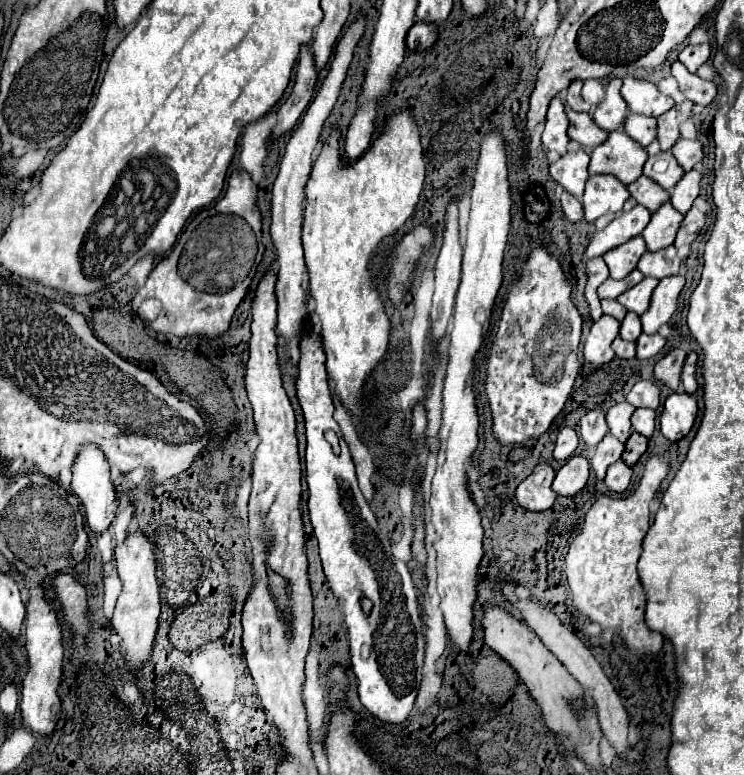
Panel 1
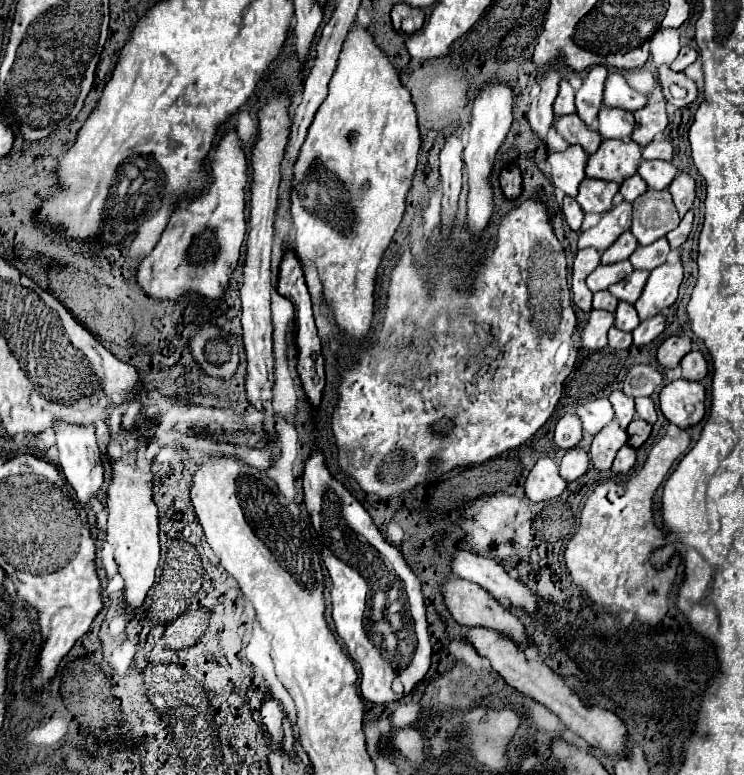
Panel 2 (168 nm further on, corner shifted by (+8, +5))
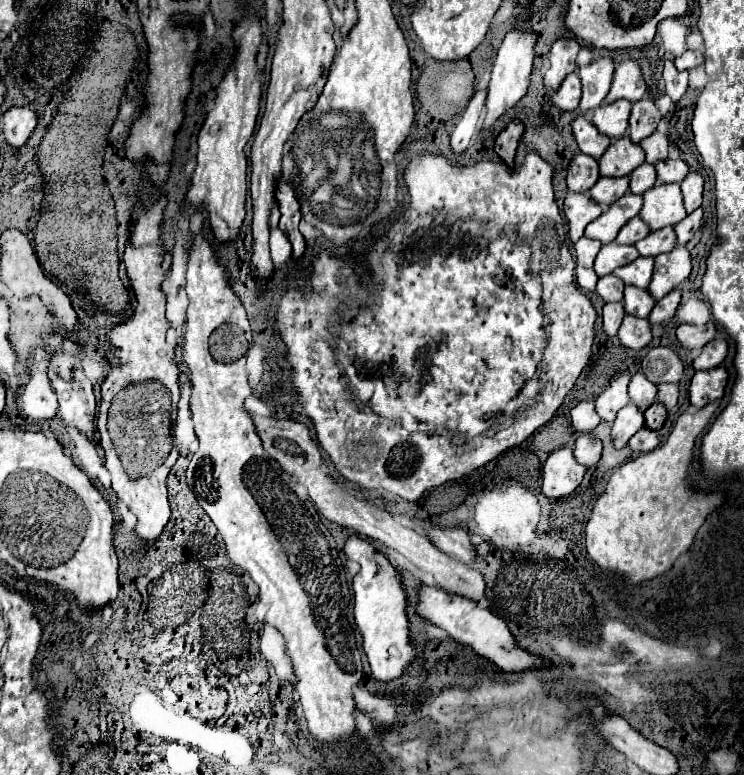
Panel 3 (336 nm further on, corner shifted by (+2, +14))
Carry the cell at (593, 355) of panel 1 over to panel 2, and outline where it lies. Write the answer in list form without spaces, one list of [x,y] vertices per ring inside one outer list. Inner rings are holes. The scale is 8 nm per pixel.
[[[592,310],[588,324],[582,328],[582,346],[590,350],[604,348],[612,324],[614,324],[614,314],[606,310]]]

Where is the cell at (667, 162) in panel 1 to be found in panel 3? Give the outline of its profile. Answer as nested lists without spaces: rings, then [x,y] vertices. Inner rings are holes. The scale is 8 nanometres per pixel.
[[[664,159],[664,161],[654,163],[654,167],[656,167],[660,183],[664,183],[664,181],[680,183],[686,177],[686,173],[688,173],[688,165],[682,159]]]

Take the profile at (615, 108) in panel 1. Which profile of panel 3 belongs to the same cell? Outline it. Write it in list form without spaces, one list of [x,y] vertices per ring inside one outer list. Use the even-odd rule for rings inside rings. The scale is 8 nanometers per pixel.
[[[610,57],[592,61],[590,65],[584,65],[578,71],[582,79],[582,99],[580,99],[582,113],[602,105],[612,83],[612,73],[614,73],[614,61]]]

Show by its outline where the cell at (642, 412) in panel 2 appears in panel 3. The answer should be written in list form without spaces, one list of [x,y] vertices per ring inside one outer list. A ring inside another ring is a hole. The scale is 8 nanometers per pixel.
[[[662,383],[662,385],[658,385],[656,401],[660,405],[664,405],[666,409],[672,409],[676,405],[676,401],[678,401],[678,385],[676,383]]]

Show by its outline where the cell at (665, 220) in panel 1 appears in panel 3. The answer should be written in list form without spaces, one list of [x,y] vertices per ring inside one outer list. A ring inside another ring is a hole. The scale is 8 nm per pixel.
[[[678,183],[654,185],[642,197],[644,197],[644,205],[640,209],[640,217],[650,227],[650,231],[676,225],[686,217]]]

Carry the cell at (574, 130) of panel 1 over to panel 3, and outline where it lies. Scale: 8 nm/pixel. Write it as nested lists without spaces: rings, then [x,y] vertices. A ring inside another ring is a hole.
[[[584,115],[576,117],[570,127],[572,127],[574,139],[576,139],[576,143],[578,143],[578,147],[580,147],[582,153],[598,159],[608,149],[610,137],[602,135]]]

